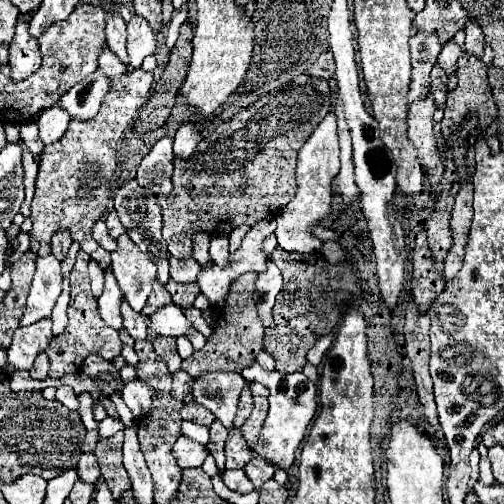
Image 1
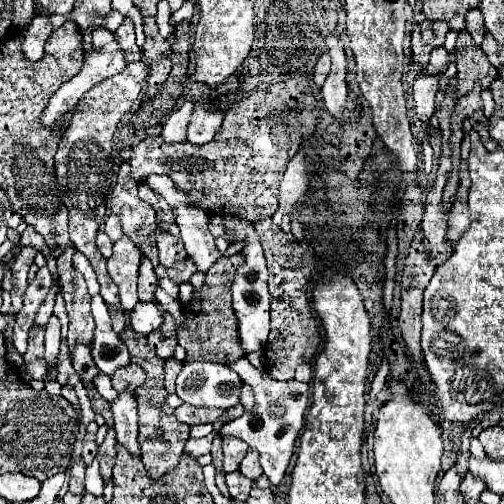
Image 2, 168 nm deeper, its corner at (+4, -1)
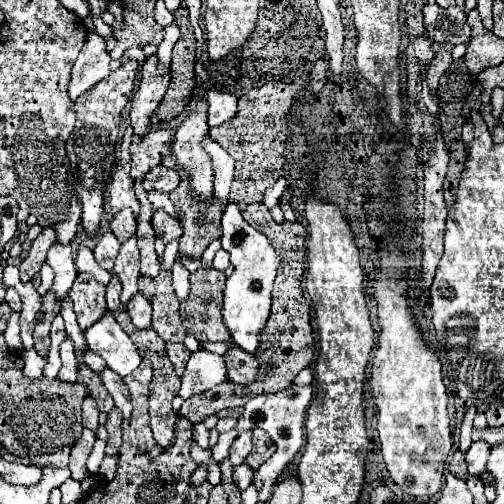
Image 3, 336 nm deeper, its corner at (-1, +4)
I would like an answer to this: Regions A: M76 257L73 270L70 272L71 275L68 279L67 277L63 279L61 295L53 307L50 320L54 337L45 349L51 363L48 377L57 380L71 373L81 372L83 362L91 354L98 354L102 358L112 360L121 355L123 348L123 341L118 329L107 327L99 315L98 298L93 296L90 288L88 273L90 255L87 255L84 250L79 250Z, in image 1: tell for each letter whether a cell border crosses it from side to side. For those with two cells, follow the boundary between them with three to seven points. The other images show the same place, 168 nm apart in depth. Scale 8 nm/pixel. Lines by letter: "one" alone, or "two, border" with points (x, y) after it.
A: two, border (69, 279), (69, 300), (66, 310), (67, 323), (64, 329), (54, 336)

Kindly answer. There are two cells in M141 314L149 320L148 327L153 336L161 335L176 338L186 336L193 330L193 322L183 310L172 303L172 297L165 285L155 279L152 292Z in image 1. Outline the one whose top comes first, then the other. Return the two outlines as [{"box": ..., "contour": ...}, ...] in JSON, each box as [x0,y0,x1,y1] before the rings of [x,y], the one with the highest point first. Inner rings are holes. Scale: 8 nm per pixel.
[{"box":[141,279,172,319],"contour":[[[155,279],[155,283],[153,284],[152,292],[147,299],[147,303],[145,303],[145,307],[141,314],[146,317],[146,319],[150,319],[152,313],[158,312],[160,308],[164,308],[168,304],[172,303],[172,297],[165,285],[161,284],[159,279]]]},{"box":[148,303,194,338],"contour":[[[175,303],[168,304],[164,308],[160,308],[158,312],[152,313],[148,327],[153,336],[161,335],[173,338],[186,336],[194,328],[193,322]]]}]

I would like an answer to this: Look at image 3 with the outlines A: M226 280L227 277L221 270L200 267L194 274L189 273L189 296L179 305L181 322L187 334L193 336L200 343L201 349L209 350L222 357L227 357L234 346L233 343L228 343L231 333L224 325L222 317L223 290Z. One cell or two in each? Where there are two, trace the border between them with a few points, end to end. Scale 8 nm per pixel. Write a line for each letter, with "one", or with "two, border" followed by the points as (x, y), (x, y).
A: two, border (200, 343), (214, 341), (227, 343)

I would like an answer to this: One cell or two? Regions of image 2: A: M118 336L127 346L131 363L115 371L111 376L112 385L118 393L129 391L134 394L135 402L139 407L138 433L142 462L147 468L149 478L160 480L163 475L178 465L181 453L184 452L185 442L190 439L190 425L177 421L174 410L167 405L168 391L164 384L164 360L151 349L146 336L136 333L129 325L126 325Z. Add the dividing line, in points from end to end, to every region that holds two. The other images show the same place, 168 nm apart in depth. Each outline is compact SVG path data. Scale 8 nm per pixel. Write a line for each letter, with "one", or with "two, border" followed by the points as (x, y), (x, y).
A: two, border (131, 363), (136, 363), (145, 374), (145, 379), (133, 391), (134, 393)

